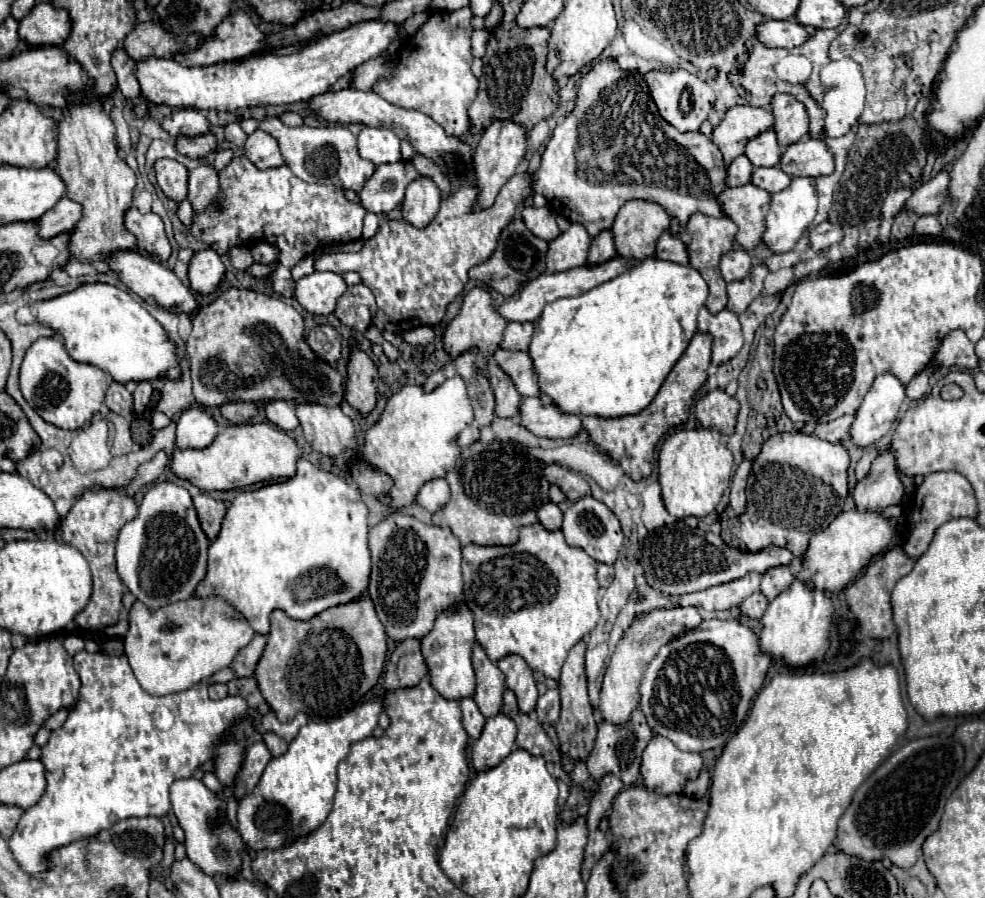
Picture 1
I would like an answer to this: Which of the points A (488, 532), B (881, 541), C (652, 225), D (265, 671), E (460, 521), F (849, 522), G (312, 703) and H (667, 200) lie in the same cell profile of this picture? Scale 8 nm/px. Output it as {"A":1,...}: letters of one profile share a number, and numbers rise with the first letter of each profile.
{"A":1,"B":2,"C":3,"D":4,"E":1,"F":2,"G":4,"H":5}

